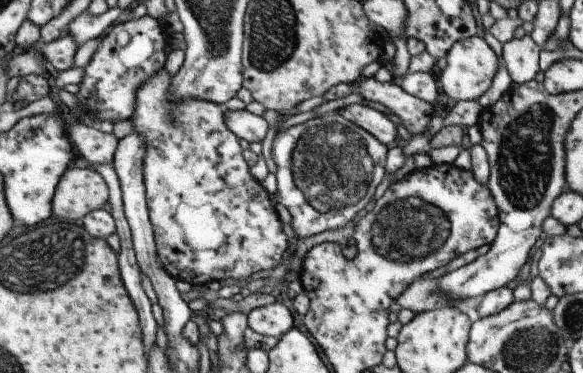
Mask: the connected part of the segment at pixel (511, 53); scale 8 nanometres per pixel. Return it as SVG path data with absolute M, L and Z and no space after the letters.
M529 34L519 39L511 38L501 44L502 63L513 82L522 84L534 79L539 71L537 66L539 51Z

